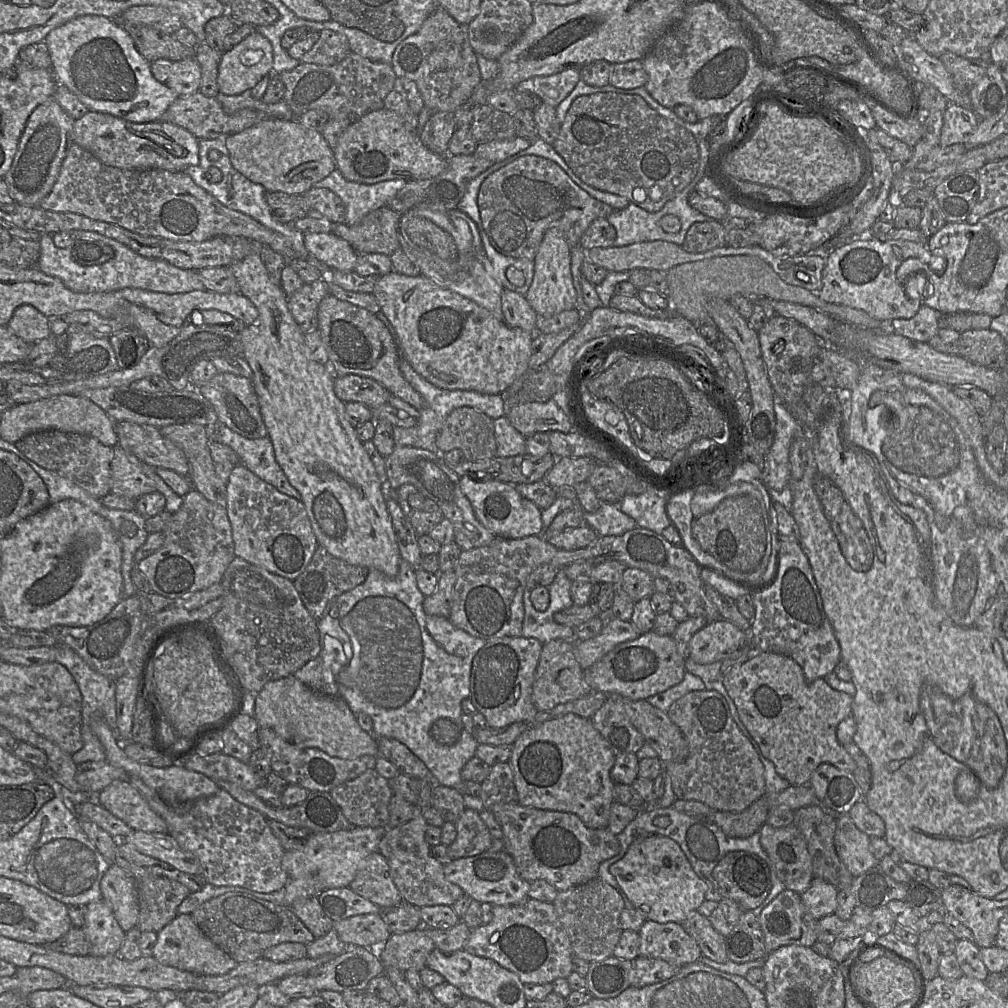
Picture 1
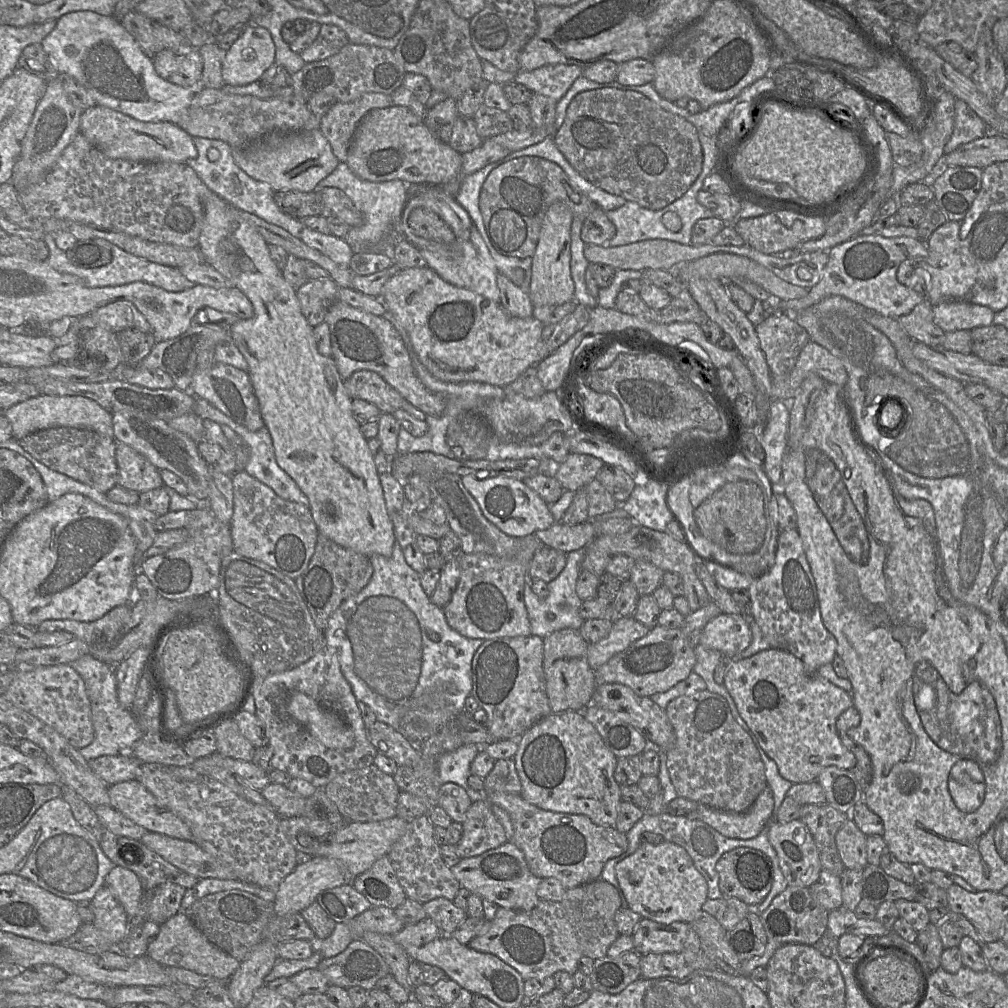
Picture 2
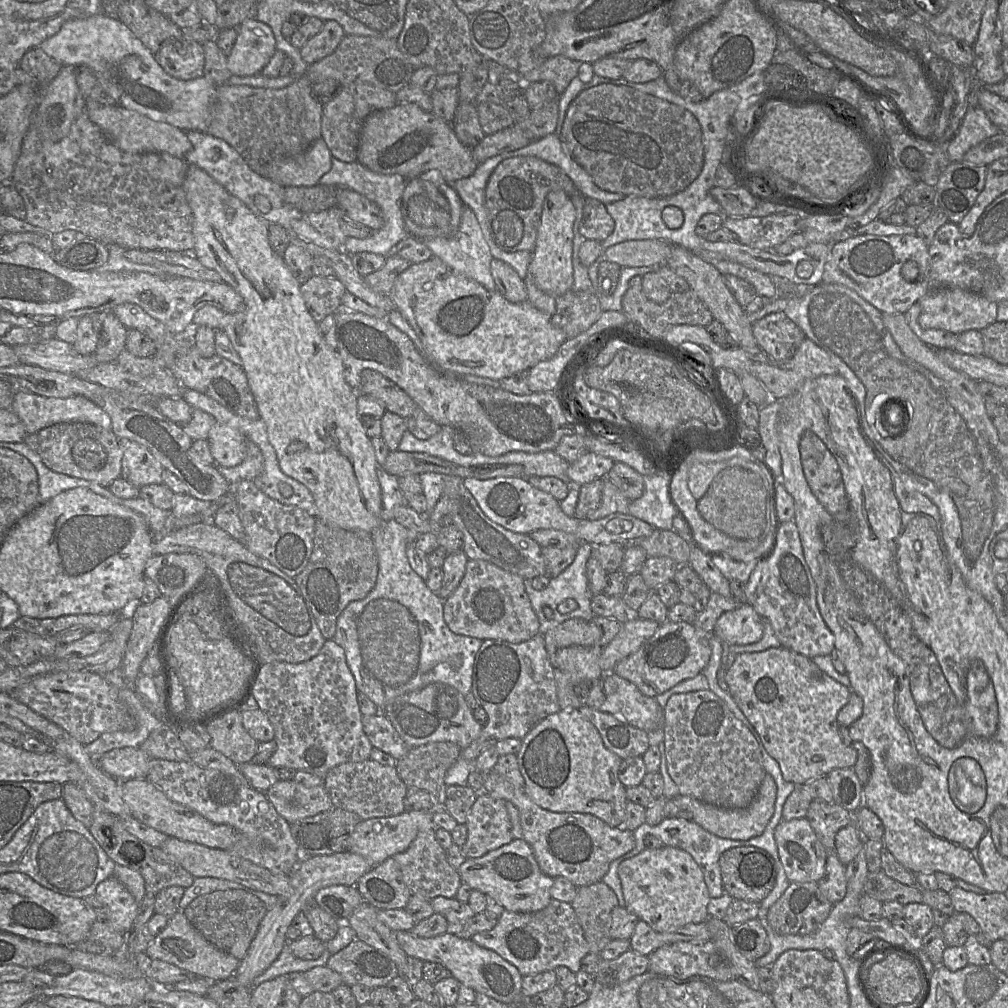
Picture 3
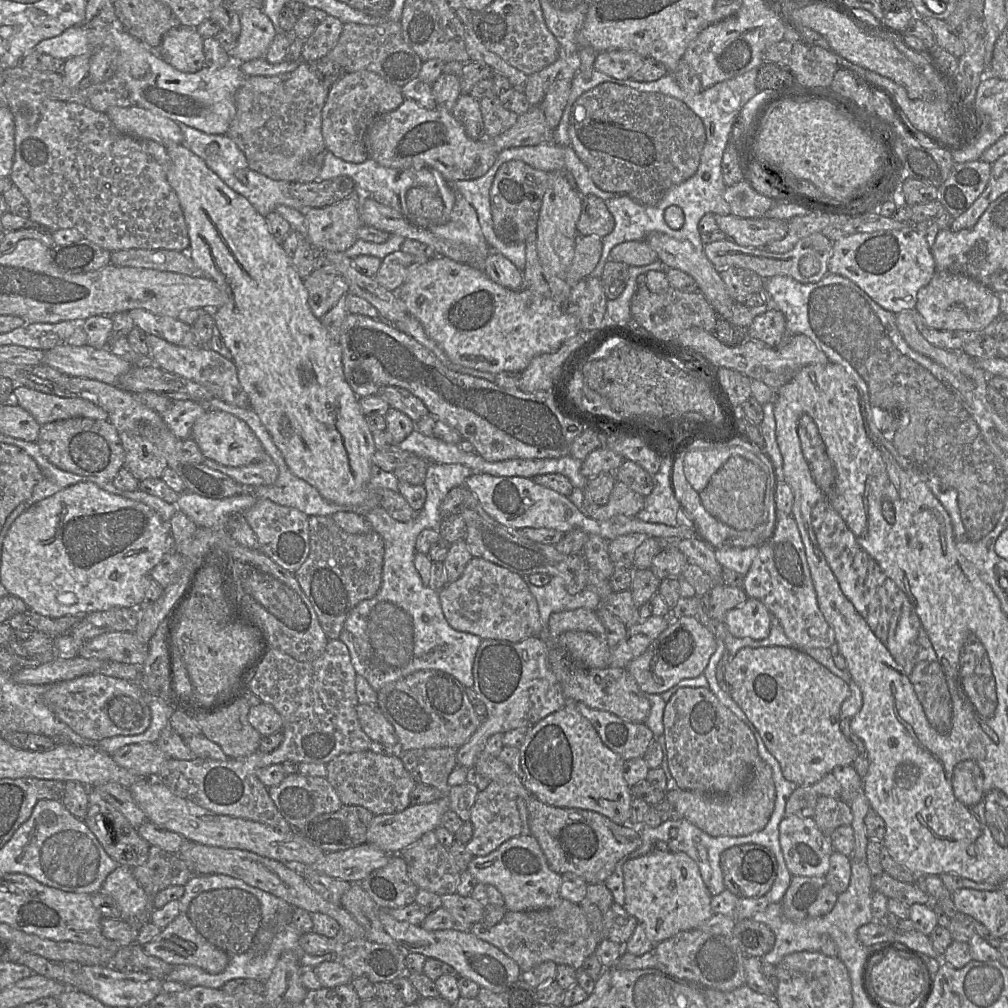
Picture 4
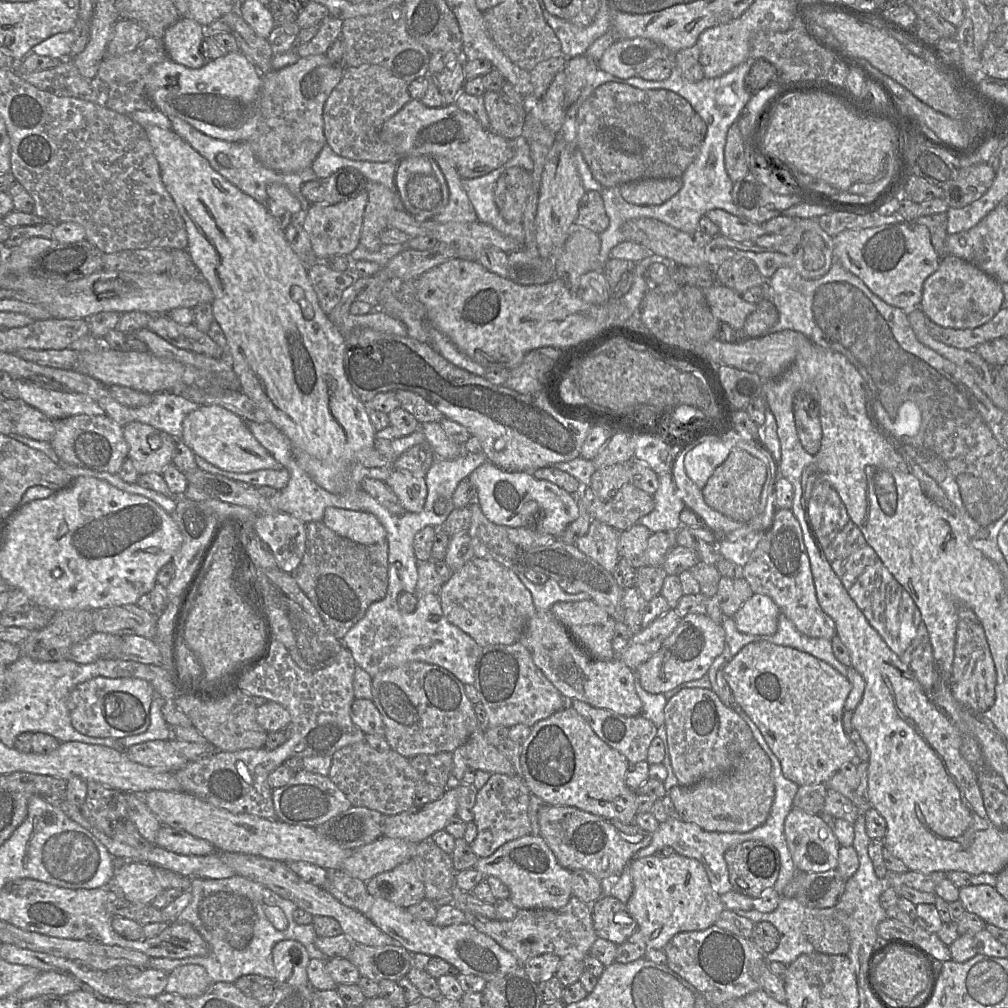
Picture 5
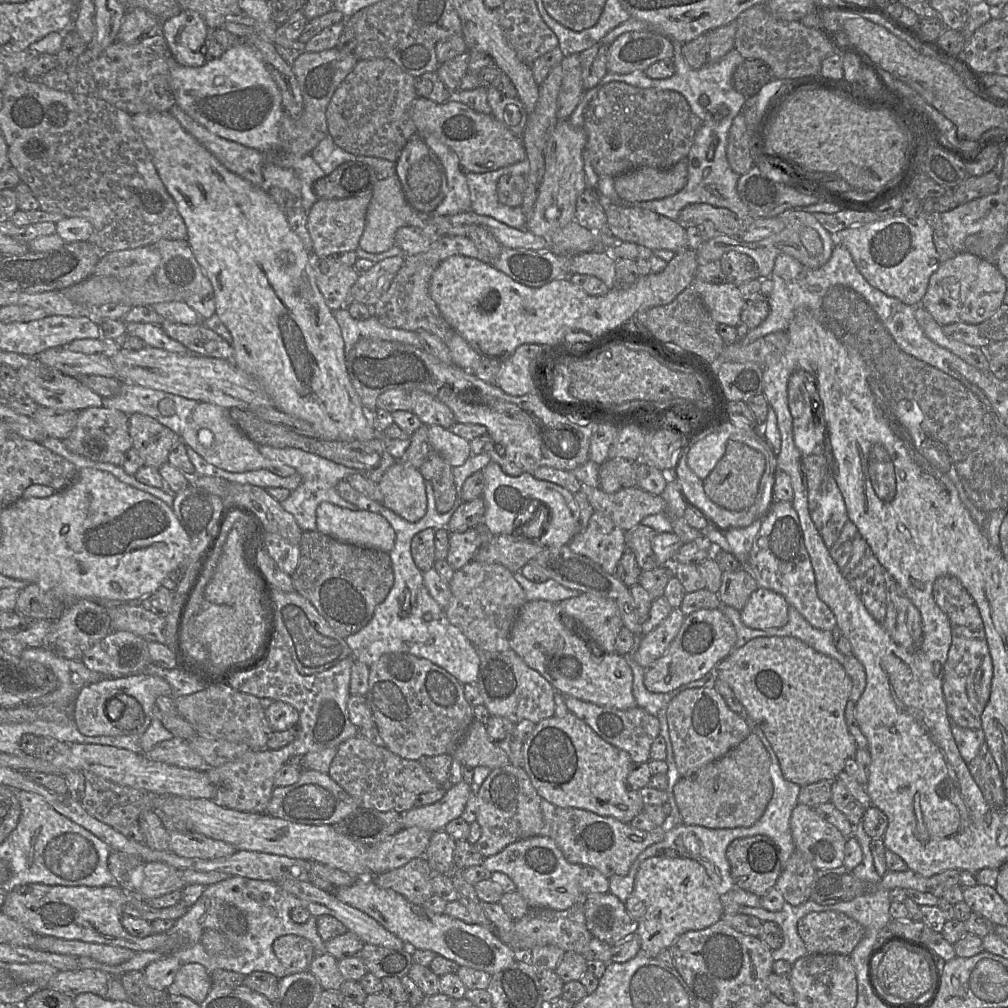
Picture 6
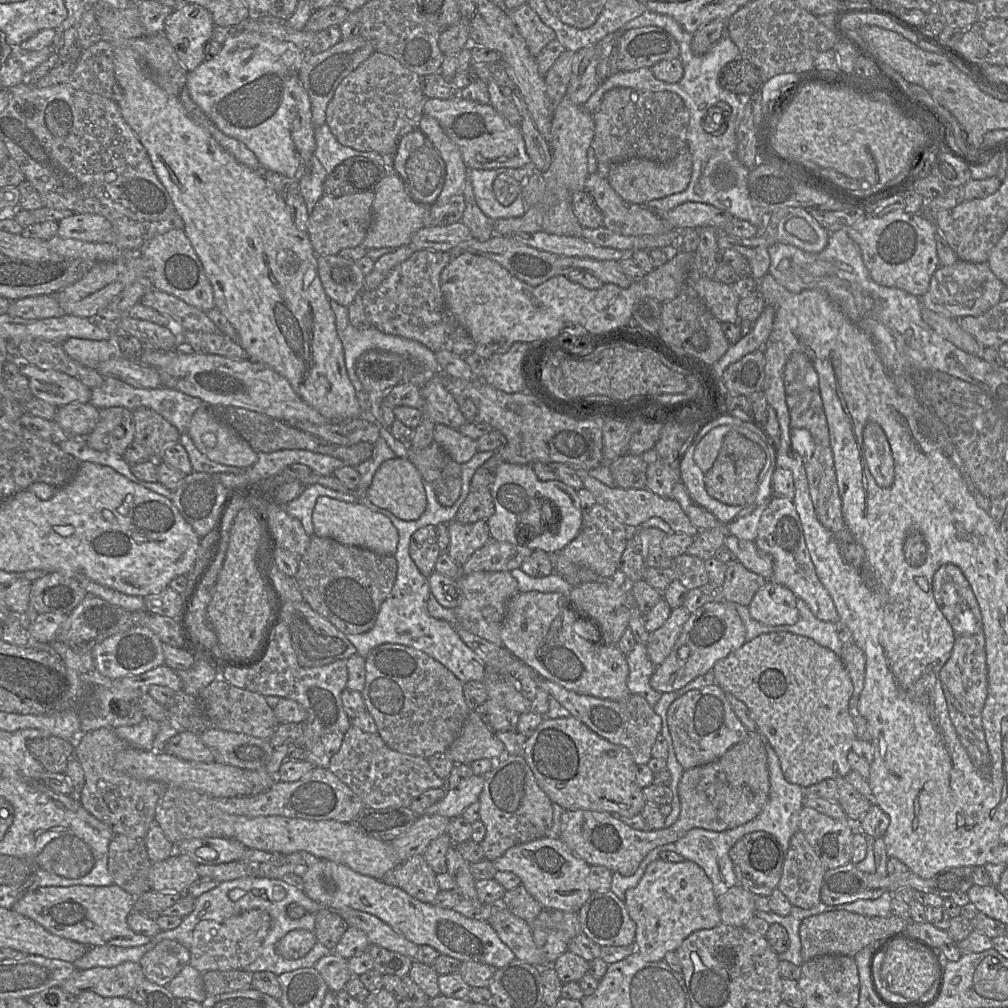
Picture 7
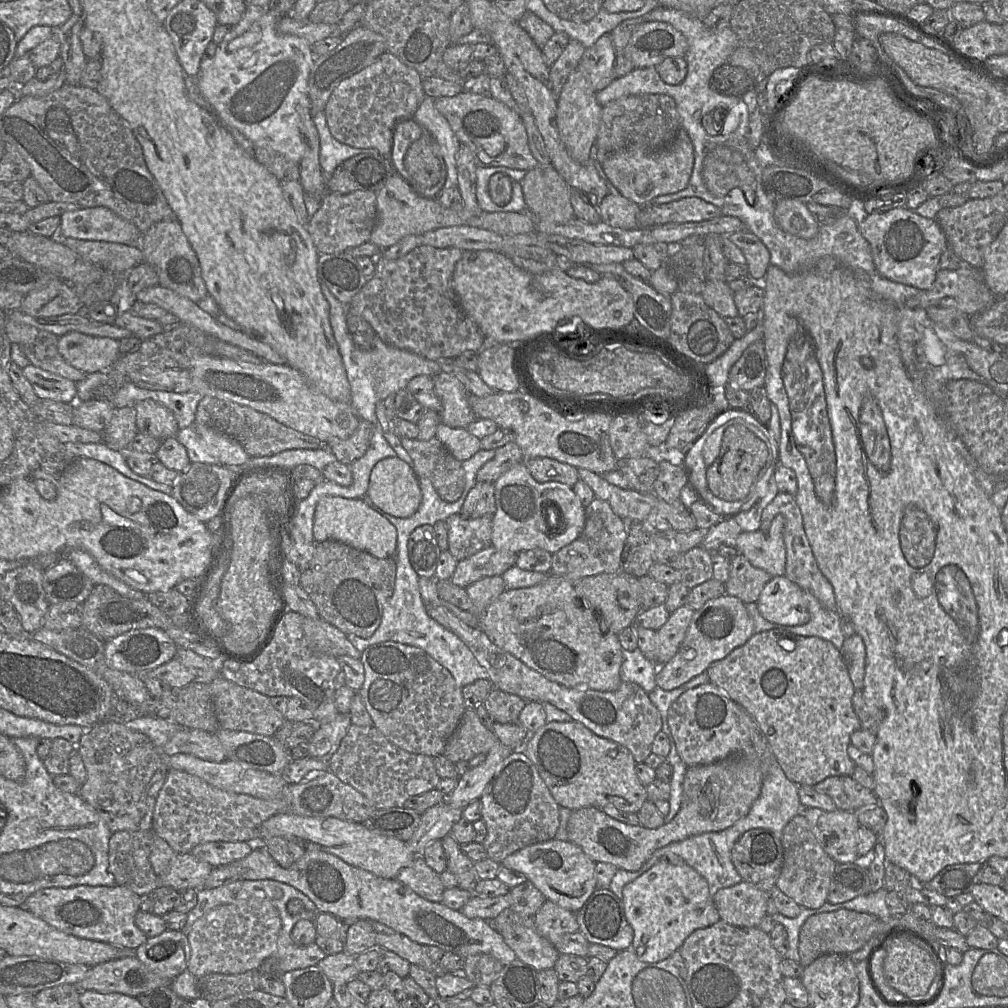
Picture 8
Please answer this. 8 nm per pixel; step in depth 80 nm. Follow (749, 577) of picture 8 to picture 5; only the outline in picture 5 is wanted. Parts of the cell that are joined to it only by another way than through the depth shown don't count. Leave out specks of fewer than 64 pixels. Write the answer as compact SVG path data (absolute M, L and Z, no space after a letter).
M721 577L718 583L716 598L724 616L733 617L741 605L753 594L745 578Z

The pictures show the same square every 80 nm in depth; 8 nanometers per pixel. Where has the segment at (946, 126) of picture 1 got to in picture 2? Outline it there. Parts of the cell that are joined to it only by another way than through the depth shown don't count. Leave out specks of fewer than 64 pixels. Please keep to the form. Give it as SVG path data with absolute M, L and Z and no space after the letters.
M956 99L955 120L952 135L944 147L944 154L949 154L960 145L987 135L988 127L963 100Z

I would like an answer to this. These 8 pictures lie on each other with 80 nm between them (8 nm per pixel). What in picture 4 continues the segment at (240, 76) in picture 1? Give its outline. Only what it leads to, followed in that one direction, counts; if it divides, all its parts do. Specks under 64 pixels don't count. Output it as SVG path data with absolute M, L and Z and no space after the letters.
M255 7L240 13L241 32L233 51L233 61L248 62L265 57L276 31L269 17Z

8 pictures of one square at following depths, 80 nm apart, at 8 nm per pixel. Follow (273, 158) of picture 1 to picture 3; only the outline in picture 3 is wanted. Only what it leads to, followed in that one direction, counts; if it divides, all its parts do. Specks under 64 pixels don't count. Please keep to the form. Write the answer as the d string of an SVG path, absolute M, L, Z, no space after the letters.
M320 137L305 152L270 162L263 167L263 176L283 187L314 186L331 169L332 157Z

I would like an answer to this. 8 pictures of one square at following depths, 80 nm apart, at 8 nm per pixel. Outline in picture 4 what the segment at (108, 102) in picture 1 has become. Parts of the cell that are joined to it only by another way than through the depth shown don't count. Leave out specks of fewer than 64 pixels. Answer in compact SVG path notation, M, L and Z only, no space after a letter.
M118 24L107 28L86 29L81 25L66 29L62 34L39 42L35 50L49 54L55 58L68 60L88 52L94 52L104 45L114 45L118 50L117 69L115 76L124 80L134 105L151 112L193 127L206 134L226 134L231 121L236 114L235 94L248 78L241 71L240 63L231 61L222 68L204 66L196 73L184 73L176 70L165 62L157 53L157 49L150 49L140 40L130 35Z

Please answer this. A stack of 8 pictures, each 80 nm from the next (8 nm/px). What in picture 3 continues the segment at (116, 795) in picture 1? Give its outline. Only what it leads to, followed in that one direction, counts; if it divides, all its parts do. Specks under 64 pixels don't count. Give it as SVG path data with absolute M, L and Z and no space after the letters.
M145 778L120 782L122 799L129 807L132 817L169 837L222 850L231 847L238 840L238 834L233 827L214 824L190 808L169 800Z

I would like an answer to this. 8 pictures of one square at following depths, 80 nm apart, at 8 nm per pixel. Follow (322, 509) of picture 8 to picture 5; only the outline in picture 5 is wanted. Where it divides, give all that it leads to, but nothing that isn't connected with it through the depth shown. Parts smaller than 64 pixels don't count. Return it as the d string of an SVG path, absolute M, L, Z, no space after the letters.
M328 507L322 522L337 535L359 544L372 545L386 540L386 531L371 513Z

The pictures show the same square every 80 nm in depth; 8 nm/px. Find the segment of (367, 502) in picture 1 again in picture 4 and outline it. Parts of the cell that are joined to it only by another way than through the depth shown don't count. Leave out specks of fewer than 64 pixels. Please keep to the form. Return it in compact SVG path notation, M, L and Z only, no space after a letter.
M168 144L165 147L171 161L167 172L167 180L177 194L188 228L190 246L186 253L197 267L204 272L205 276L216 282L226 292L226 302L222 306L213 309L213 318L226 347L231 352L232 360L237 369L238 380L249 397L250 407L260 417L274 444L282 453L286 465L295 476L316 488L328 502L346 507L348 511L356 512L356 509L368 497L368 483L371 477L371 466L373 465L372 457L376 448L373 433L367 425L367 418L361 412L359 397L356 396L345 379L341 345L330 337L320 319L312 313L308 304L308 291L304 286L304 280L300 278L282 245L269 232L266 217L259 214L244 196L227 186L217 174L209 169L203 159L184 145Z

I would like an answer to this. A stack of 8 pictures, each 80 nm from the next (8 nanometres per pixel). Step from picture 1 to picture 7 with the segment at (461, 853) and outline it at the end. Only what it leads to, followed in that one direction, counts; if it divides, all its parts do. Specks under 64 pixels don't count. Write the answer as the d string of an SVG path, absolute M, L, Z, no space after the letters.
M505 754L494 762L494 768L485 775L479 802L480 820L486 828L486 835L479 844L490 861L511 847L546 837L553 825L553 802L538 785L523 754Z

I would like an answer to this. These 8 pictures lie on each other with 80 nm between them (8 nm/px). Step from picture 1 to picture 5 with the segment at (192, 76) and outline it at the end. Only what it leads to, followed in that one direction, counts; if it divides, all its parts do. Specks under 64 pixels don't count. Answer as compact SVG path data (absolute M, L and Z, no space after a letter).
M180 18L164 32L163 45L168 59L190 69L205 65L202 42L206 36L205 28L194 20Z

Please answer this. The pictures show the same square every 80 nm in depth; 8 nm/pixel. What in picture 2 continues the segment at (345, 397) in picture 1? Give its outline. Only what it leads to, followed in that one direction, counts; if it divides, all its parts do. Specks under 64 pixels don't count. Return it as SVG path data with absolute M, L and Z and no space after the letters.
M370 370L354 372L344 380L344 386L352 399L362 399L374 404L381 413L392 414L406 401L379 374Z

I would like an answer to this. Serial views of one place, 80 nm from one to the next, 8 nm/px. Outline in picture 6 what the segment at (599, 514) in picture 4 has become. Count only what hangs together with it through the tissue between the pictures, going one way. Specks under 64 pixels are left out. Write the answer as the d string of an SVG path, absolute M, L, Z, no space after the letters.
M582 484L580 491L586 495L594 511L603 513L625 532L635 528L647 516L666 512L666 503L660 495L638 486L607 494L599 487Z

